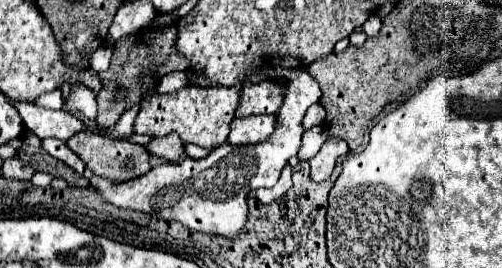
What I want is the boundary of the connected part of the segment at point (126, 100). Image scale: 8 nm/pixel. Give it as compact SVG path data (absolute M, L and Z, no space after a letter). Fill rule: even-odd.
M165 25L165 27L157 27L157 29L153 29L153 27L141 29L137 33L121 37L115 43L113 57L111 57L111 65L115 65L115 71L117 71L115 89L105 85L103 91L97 95L97 105L99 105L97 123L101 127L113 127L127 109L131 109L135 103L139 103L141 95L147 91L147 85L143 81L143 75L145 75L147 69L153 71L153 77L155 77L157 83L161 81L163 75L167 75L171 71L189 69L189 59L187 59L187 67L185 67L185 55L181 55L177 51L175 41L177 41L175 25Z

